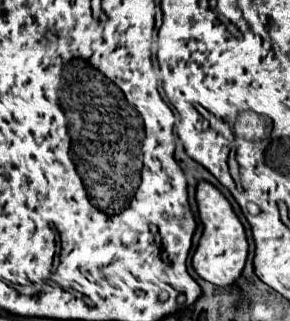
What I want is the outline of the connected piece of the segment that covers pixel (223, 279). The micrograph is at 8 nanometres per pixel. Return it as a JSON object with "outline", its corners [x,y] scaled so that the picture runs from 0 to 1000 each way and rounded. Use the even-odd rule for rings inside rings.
{"outline":[[[690,567],[683,592],[676,592],[676,623],[683,623],[683,654],[690,654],[683,667],[703,698],[703,729],[690,741],[683,779],[669,785],[662,829],[690,866],[731,879],[738,891],[779,897],[828,866],[848,804],[855,804],[855,748],[848,748],[841,704],[821,685],[821,673],[807,667],[800,642],[772,617],[772,604],[752,586],[738,586],[731,573]]]}

